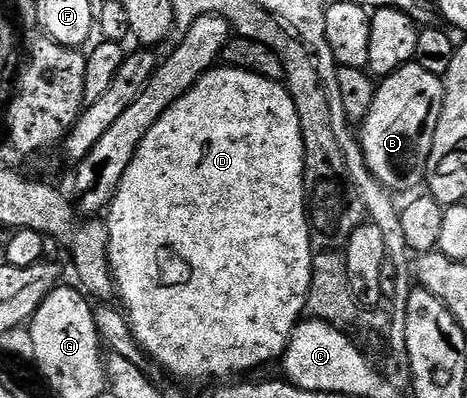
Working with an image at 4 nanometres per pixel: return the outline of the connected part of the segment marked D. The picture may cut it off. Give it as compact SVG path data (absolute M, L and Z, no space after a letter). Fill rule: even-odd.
M223 64L218 68L208 70L206 74L202 74L193 84L193 88L189 88L184 92L161 116L161 120L157 120L153 124L153 128L149 128L145 140L141 140L141 144L137 148L133 160L125 168L125 176L121 176L121 184L113 196L109 209L106 211L105 221L107 223L107 259L111 265L111 277L113 279L114 289L117 291L117 298L119 294L120 300L123 301L121 303L122 309L127 315L127 322L131 325L131 331L137 340L137 344L147 353L148 359L154 365L156 362L161 369L168 370L175 378L184 378L187 382L203 382L206 378L215 378L211 380L231 380L236 376L246 375L243 374L246 370L255 370L258 366L263 366L266 362L273 361L274 358L275 361L282 359L283 353L287 350L287 345L291 339L291 334L304 317L307 293L310 290L313 231L311 229L311 223L308 221L305 170L306 146L303 143L301 120L298 119L297 108L293 104L291 93L287 91L286 85L274 82L268 78L262 78L248 70L240 70L238 66Z

